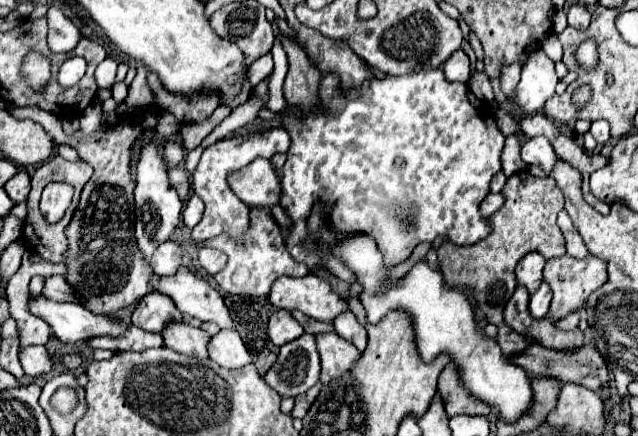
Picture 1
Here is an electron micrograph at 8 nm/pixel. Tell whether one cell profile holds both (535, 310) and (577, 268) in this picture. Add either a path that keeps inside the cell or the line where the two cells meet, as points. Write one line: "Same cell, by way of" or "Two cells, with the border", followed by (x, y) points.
Two cells, with the border (543, 282), (546, 282), (550, 286), (550, 289), (553, 293), (553, 299), (549, 308), (548, 317)

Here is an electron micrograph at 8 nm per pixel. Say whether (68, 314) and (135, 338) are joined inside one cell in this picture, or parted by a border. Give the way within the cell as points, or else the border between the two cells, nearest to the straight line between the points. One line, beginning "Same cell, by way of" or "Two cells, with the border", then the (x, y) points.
Two cells, with the border (85, 341), (92, 337), (121, 337), (124, 333), (127, 333), (127, 330), (131, 327), (131, 325)

